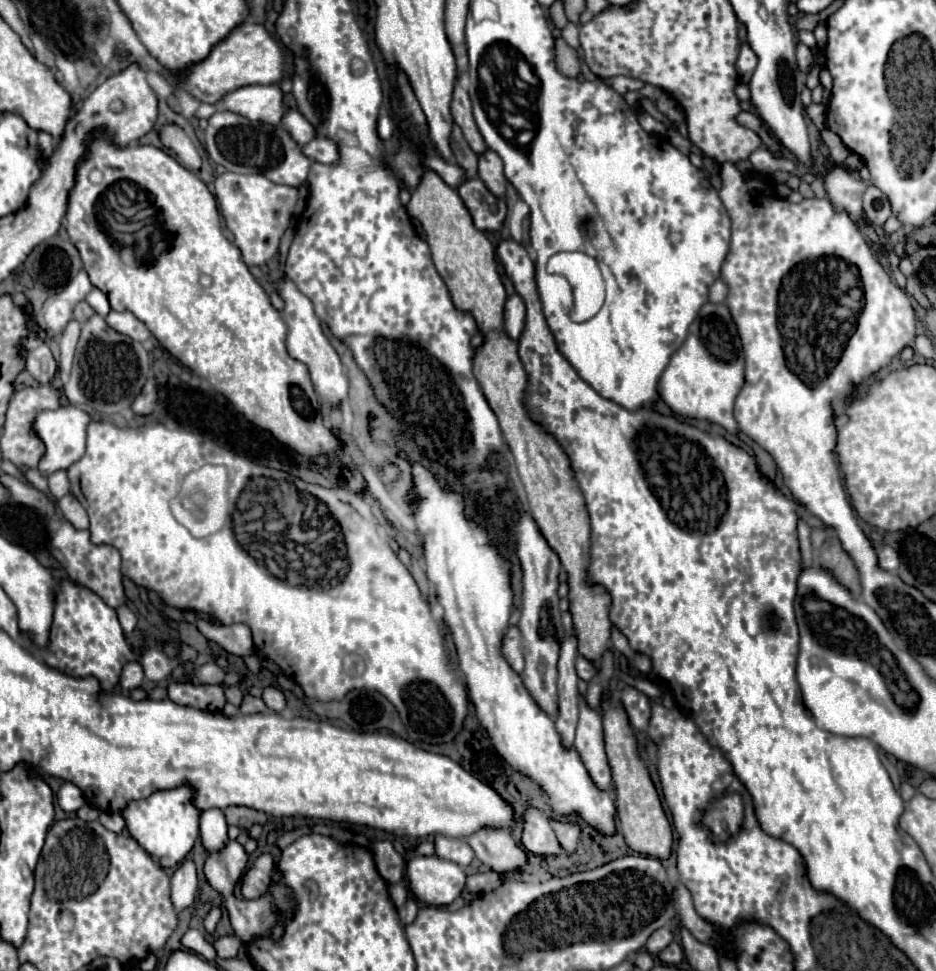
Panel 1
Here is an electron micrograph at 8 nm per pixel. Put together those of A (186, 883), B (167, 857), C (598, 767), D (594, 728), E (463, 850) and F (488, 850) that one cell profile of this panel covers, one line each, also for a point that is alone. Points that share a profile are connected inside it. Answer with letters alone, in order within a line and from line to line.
A
B
C D
E
F

